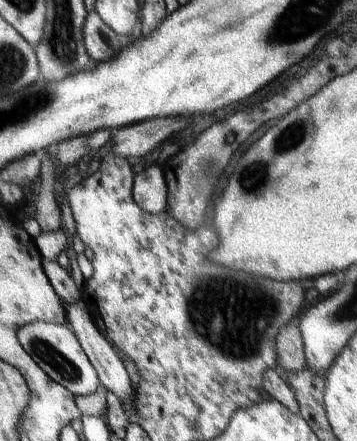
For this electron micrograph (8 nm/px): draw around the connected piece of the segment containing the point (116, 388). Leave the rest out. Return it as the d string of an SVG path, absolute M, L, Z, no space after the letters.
M79 300L75 304L67 304L64 305L64 307L66 307L67 325L76 336L76 339L80 342L82 351L84 351L86 357L90 360L92 367L96 370L100 383L122 403L126 403L126 399L130 399L130 397L134 398L135 389L132 388L130 377L128 376L124 365L110 346L108 340L105 339L93 322L93 318L87 309L87 304L84 301Z

